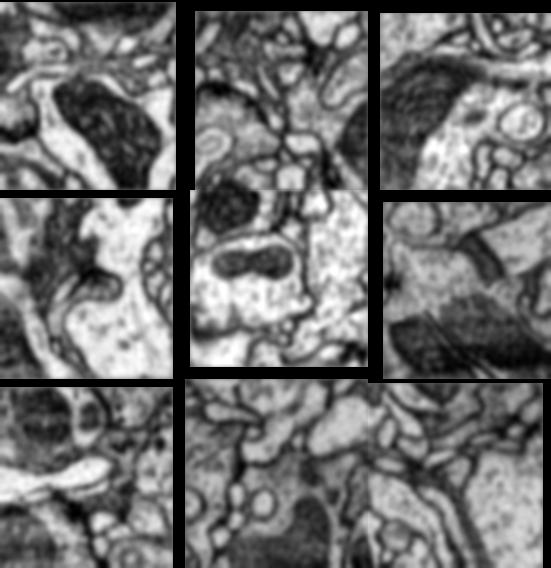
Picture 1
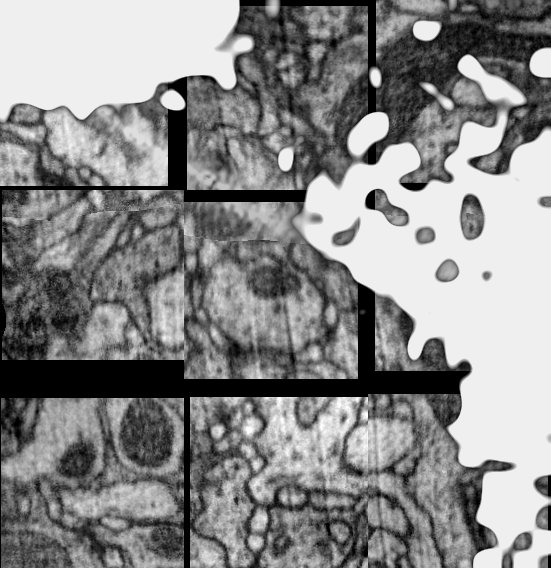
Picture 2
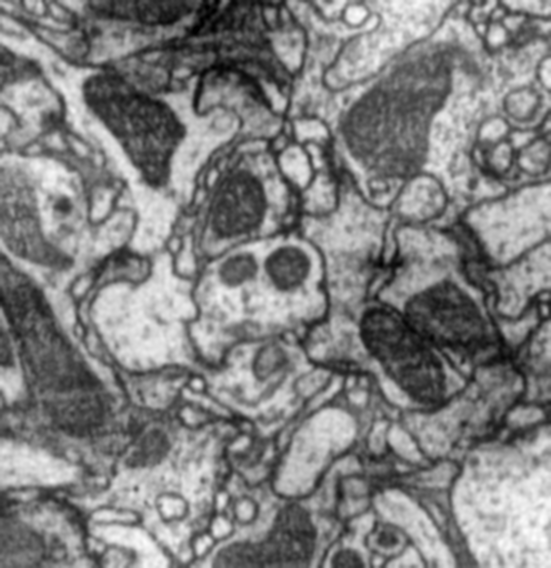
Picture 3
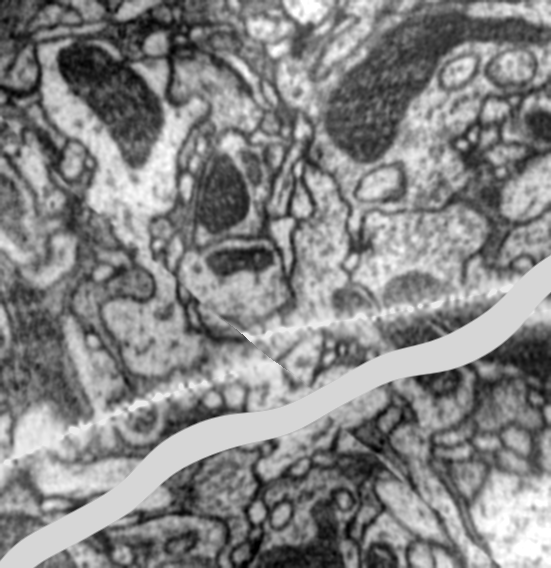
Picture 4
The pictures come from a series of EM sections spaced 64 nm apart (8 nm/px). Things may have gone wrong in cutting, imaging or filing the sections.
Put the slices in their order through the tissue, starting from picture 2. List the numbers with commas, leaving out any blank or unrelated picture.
2, 4, 1, 3

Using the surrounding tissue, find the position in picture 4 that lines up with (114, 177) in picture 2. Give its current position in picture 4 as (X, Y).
(110, 161)

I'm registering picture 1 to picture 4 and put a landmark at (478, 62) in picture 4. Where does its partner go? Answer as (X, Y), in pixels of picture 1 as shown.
(494, 112)

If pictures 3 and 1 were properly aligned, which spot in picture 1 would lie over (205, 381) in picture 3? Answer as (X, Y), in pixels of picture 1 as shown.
(190, 389)

